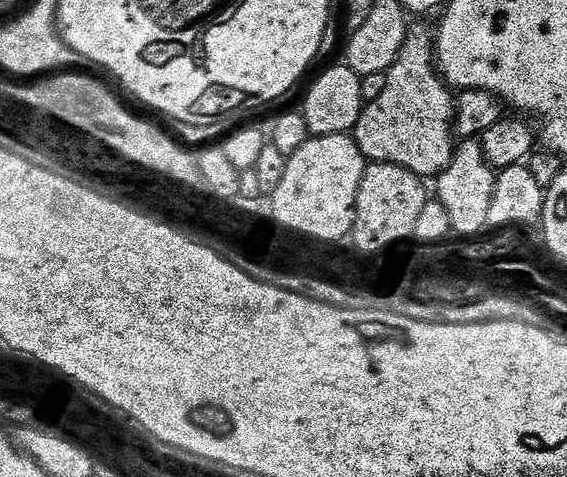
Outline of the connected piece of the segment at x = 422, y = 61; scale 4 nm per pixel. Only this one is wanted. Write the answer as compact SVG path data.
M423 29L408 32L407 41L401 47L401 55L386 72L385 88L377 99L366 102L363 114L353 130L357 147L368 162L393 163L405 167L424 179L434 179L451 162L453 152L453 122L455 120L455 97L446 81L439 76L433 60L433 37Z

